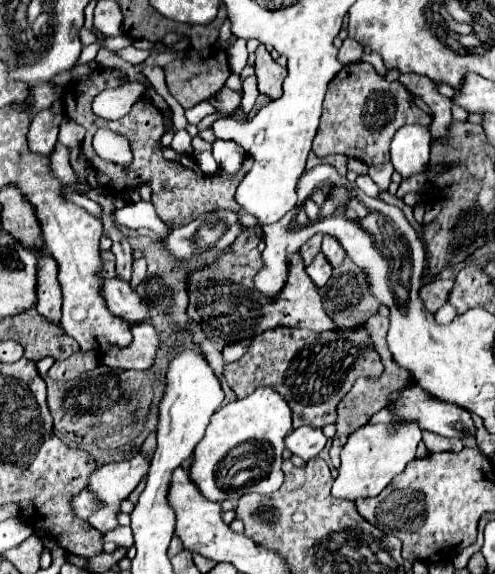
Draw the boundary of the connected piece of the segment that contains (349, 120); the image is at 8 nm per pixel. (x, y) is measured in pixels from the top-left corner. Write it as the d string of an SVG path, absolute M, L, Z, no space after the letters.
M354 62L346 64L328 84L322 118L312 150L318 158L330 154L344 154L358 158L368 166L380 166L390 160L388 156L390 140L400 126L406 124L428 126L430 122L432 122L430 114L422 112L412 102L412 94L406 90L404 84L388 82L374 70L372 64Z

